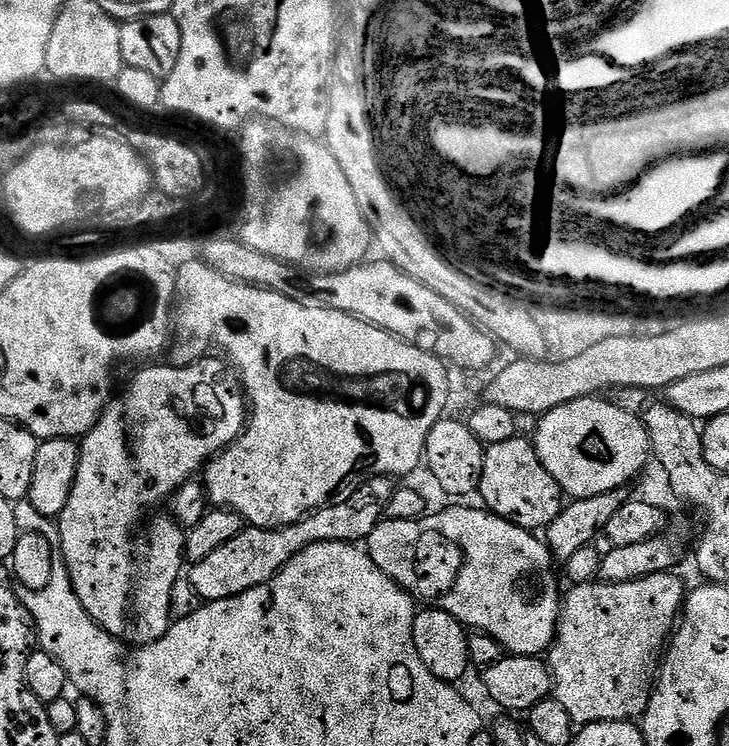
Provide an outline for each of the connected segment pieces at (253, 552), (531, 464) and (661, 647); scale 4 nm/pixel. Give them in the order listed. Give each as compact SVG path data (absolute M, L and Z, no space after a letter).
M374 476L363 481L365 484L349 500L335 502L309 512L297 522L285 528L245 527L226 546L218 546L214 554L192 564L186 579L192 583L192 592L200 595L201 601L234 598L254 590L254 586L268 584L306 546L314 542L346 542L355 544L367 541L368 535L385 519L388 503L394 491L394 484L387 476Z
M523 438L485 447L478 496L484 499L482 504L487 511L529 530L547 529L554 522L554 518L558 518L566 503L566 497L558 482L554 482L550 470L542 466L535 443L531 439Z
M669 570L630 582L593 582L567 589L560 609L560 622L556 625L556 639L547 653L546 663L552 670L554 698L562 704L573 725L597 724L603 720L635 721L643 717L666 645L677 627L686 599L686 587L676 574Z

